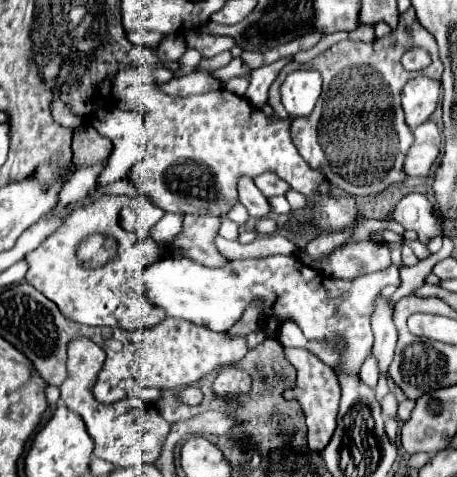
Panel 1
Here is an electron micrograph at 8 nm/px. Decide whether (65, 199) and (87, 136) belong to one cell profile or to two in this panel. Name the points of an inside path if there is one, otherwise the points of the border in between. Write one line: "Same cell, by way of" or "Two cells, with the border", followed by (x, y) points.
Two cells, with the border (76, 169), (97, 166), (97, 164), (99, 163), (103, 165)

